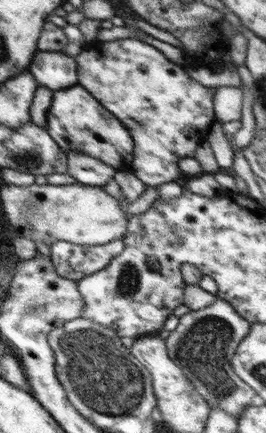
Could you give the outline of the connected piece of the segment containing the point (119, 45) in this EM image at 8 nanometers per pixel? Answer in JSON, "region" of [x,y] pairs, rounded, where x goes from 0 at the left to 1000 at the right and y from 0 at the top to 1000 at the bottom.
{"region":[[[485,85],[406,97],[361,92],[335,106],[316,109],[301,127],[286,134],[286,148],[289,192],[342,215],[342,219],[365,229],[395,252],[406,252],[432,270],[440,270],[440,275],[485,300],[492,316],[500,316],[504,365],[489,397],[508,402],[553,430],[602,430],[605,425],[658,420],[658,413],[665,413],[684,397],[669,383],[673,370],[695,363],[729,363],[741,337],[782,316],[789,293],[812,277],[812,263],[805,261],[805,224],[797,222],[789,203],[756,196],[756,192],[718,180],[703,166],[703,152],[635,141],[635,136],[583,113],[583,109],[571,109],[560,99],[538,97],[530,90],[515,88]]]}

